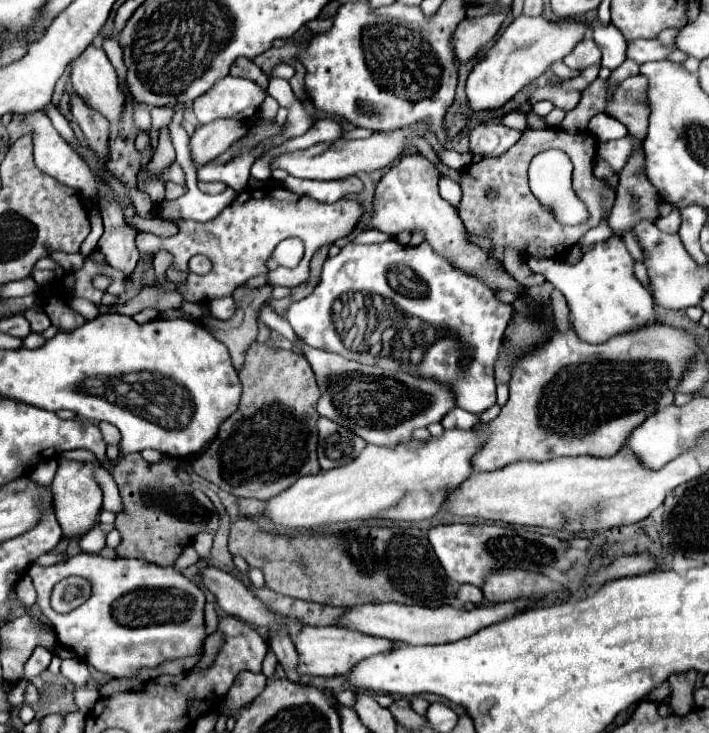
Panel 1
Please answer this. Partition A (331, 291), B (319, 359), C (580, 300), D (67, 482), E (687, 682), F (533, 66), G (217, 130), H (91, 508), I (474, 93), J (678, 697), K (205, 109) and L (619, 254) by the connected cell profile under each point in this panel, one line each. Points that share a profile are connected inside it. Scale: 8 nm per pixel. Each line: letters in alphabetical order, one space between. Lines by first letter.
A
B
C L
D H
E J
F I
G
K

